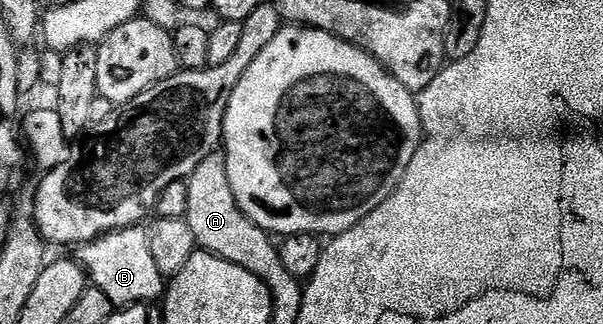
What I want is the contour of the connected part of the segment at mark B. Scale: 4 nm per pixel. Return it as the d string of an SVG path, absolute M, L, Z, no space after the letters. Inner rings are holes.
M141 225L129 226L126 230L113 230L95 242L83 242L76 250L76 261L83 270L90 286L100 288L115 308L154 304L165 295L167 279L156 268L146 230Z

